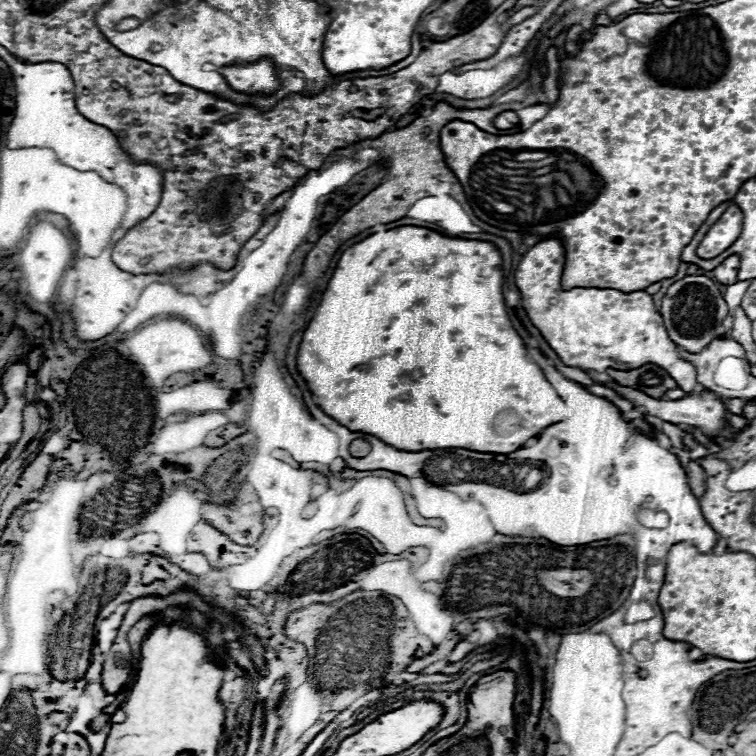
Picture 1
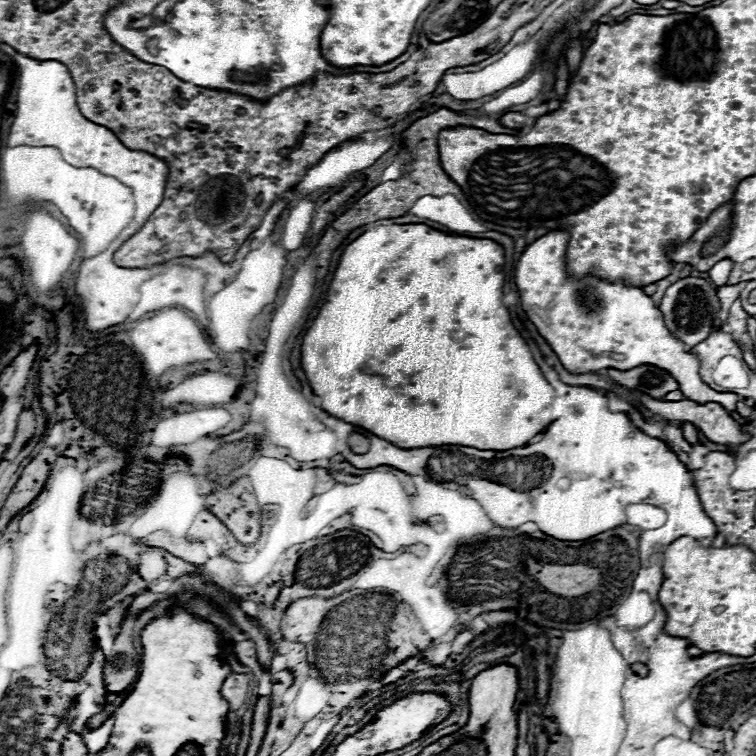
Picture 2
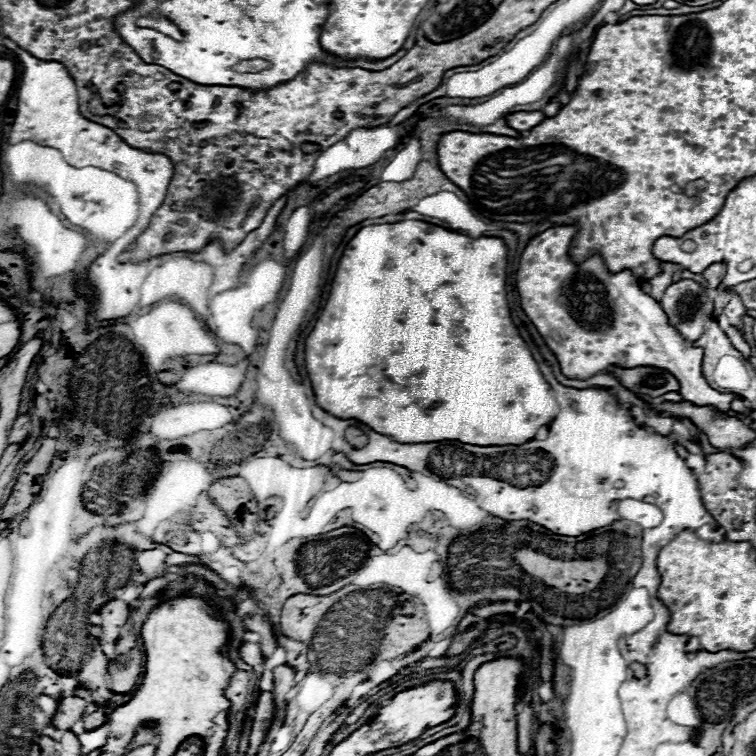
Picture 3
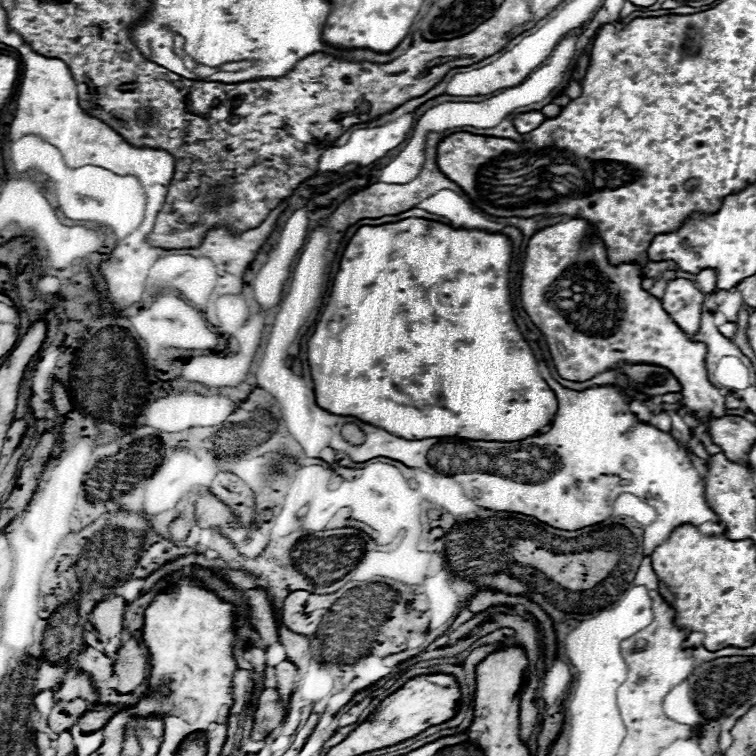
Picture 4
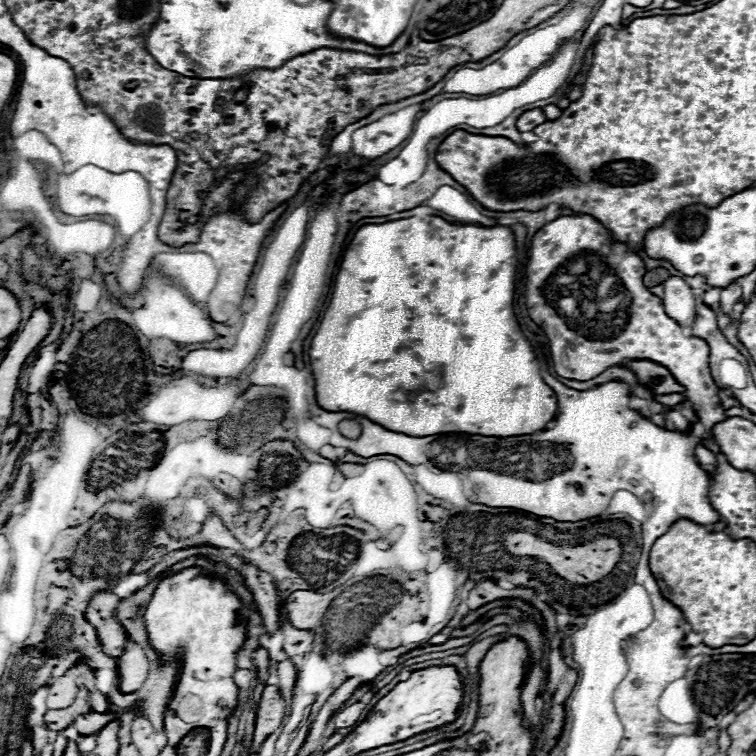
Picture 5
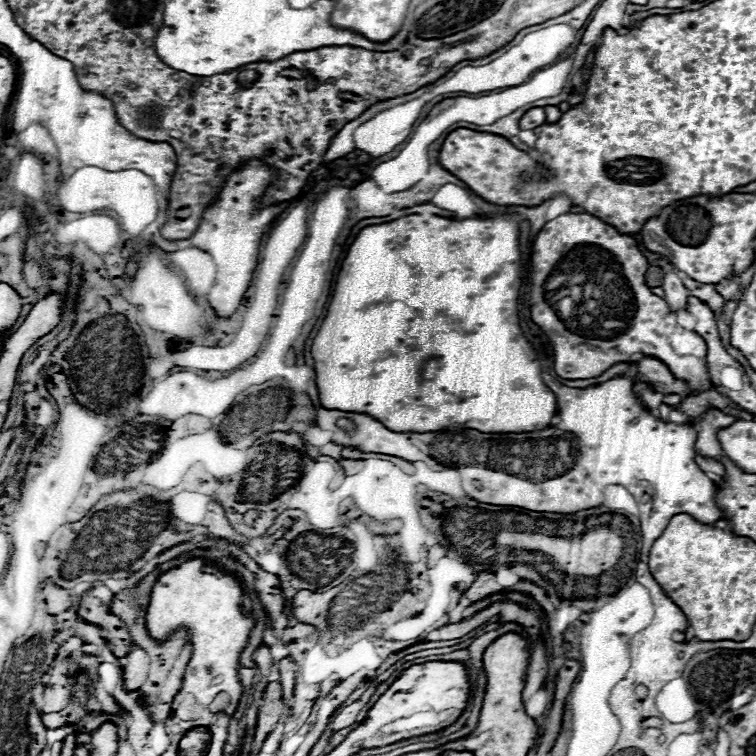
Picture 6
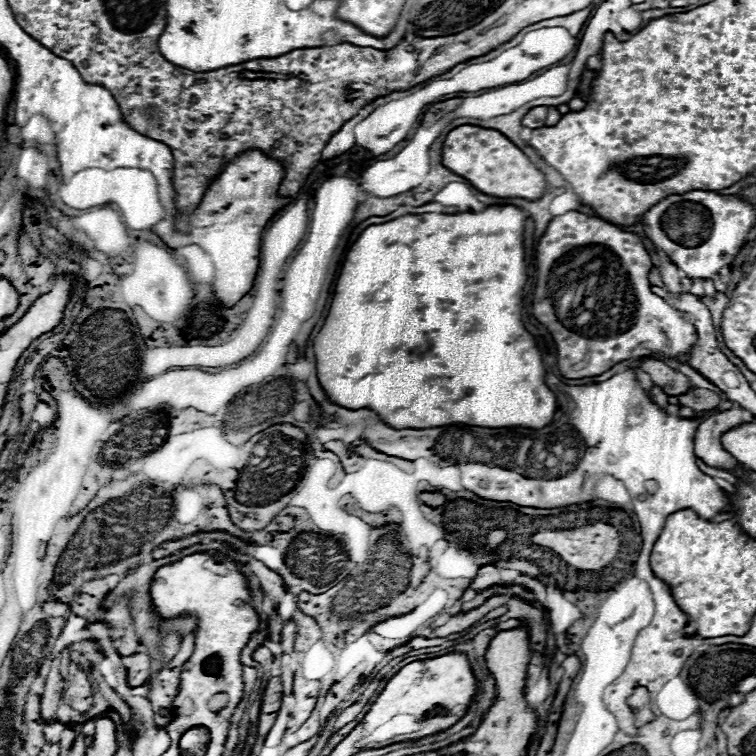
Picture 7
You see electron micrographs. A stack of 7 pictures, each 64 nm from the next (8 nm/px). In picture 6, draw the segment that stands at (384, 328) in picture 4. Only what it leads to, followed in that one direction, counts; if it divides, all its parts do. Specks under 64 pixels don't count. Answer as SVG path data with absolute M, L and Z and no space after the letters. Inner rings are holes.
M412 214L386 224L362 228L346 252L346 258L336 278L332 302L314 338L312 354L314 354L320 404L328 410L362 412L376 418L390 430L408 430L408 432L438 432L438 430L458 426L458 428L472 428L488 434L510 434L510 432L534 432L546 428L556 414L556 396L542 382L538 356L520 330L518 310L516 310L518 288L520 288L518 222L510 220L510 216L508 220L502 216L448 220L434 214L428 216Z

